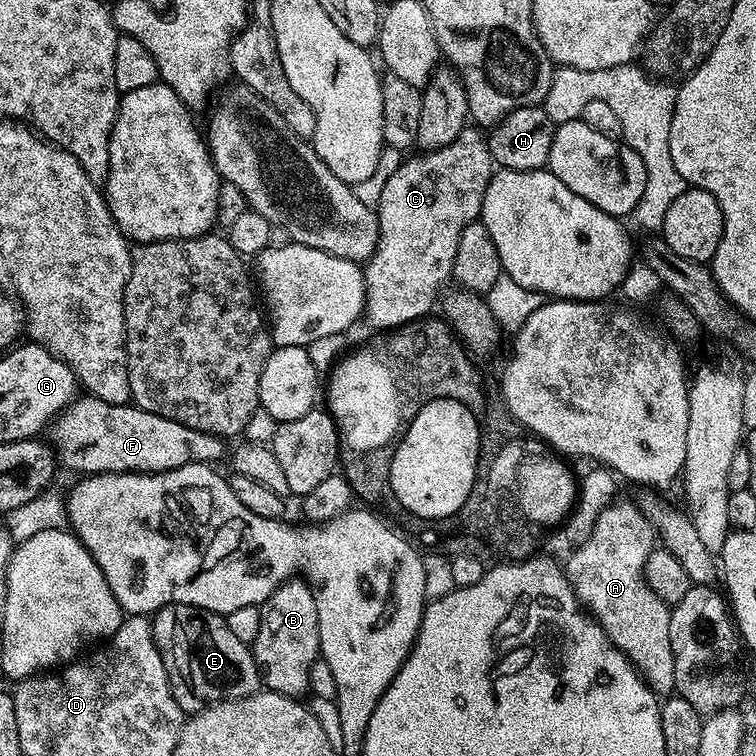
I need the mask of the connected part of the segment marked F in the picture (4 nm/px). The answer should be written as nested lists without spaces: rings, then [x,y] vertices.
[[[91,394],[81,395],[67,404],[57,414],[50,425],[52,432],[51,447],[61,465],[64,464],[76,474],[99,474],[102,472],[165,472],[181,468],[187,464],[211,465],[224,452],[225,441],[208,432],[199,432],[190,426],[182,426],[182,422],[174,422],[170,418],[162,418],[158,414],[150,414],[146,410],[127,404],[111,404],[99,400]]]

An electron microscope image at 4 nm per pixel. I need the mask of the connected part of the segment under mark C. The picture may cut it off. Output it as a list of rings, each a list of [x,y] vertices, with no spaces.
[[[465,127],[464,133],[454,142],[436,148],[433,152],[416,154],[405,159],[390,174],[390,182],[382,190],[378,205],[380,218],[380,241],[376,252],[367,261],[364,273],[364,311],[363,319],[368,319],[372,330],[391,330],[408,324],[412,320],[427,317],[432,303],[437,303],[436,291],[444,279],[452,276],[454,254],[458,254],[458,238],[468,224],[481,219],[480,211],[484,205],[486,186],[492,180],[494,161],[483,131],[475,127]]]

